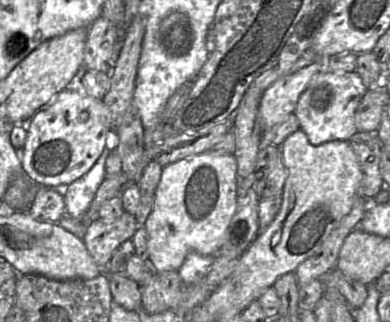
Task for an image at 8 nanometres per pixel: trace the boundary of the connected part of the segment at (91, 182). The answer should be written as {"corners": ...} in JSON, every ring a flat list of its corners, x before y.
{"corners":[[112,131,112,139,109,140,93,167,83,176,64,187,65,216,80,219,86,213,99,186,106,177,106,159,110,151,116,147,117,133]]}

